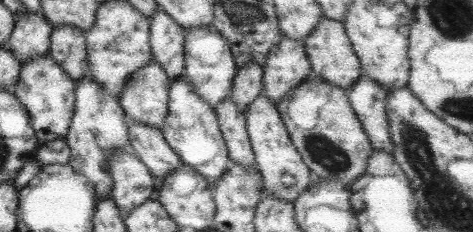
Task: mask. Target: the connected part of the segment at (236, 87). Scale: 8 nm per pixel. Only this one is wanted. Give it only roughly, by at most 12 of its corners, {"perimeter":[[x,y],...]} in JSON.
{"perimeter":[[262,66],[237,69],[230,98],[244,111],[262,93]]}

